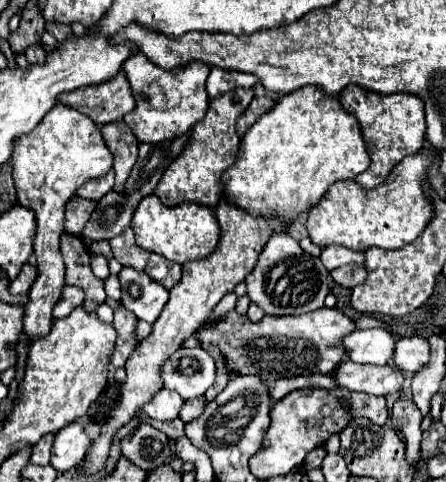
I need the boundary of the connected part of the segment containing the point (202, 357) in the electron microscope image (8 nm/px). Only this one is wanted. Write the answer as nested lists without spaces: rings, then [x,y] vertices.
[[[178,349],[162,369],[164,387],[178,391],[184,399],[204,395],[216,381],[216,363],[204,349]]]

